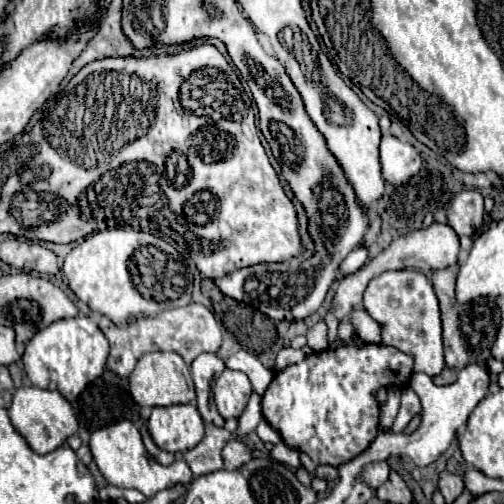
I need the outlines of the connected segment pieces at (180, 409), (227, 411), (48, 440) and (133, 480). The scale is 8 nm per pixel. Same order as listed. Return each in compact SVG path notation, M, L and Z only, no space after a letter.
M194 404L154 408L148 420L154 442L166 452L186 452L204 436L204 420Z
M226 368L218 376L212 394L214 394L216 408L224 420L238 418L244 412L248 396L252 394L252 384L246 374Z
M20 386L14 392L12 404L8 408L8 416L16 432L26 440L26 444L36 452L36 454L48 454L62 446L68 436L72 436L78 430L78 422L74 416L72 406L68 404L66 398L62 398L54 390L42 390L36 386Z
M122 420L118 424L108 426L108 428L96 430L90 436L90 450L92 450L94 460L96 460L102 476L106 478L108 484L118 486L118 488L136 488L136 490L140 490L148 498L152 498L156 492L166 490L166 488L170 488L170 486L174 486L178 482L188 484L192 480L190 468L188 468L188 464L184 460L176 460L170 466L158 464L146 452L138 428L132 422L128 422L128 420Z

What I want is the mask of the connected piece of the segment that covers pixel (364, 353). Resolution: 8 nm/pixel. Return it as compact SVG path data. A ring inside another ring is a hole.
M383 344L342 345L334 350L314 352L302 362L292 364L290 368L284 368L280 374L274 376L270 388L262 396L262 414L268 424L280 432L282 440L288 446L306 452L316 464L340 466L364 452L378 434L378 388L408 386L408 380L412 376L412 364L414 362L410 356Z

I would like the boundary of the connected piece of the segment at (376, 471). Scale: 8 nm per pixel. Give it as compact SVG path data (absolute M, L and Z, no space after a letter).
M378 462L378 464L366 464L366 468L362 468L362 480L376 490L378 486L382 486L388 480L388 464L386 462Z

